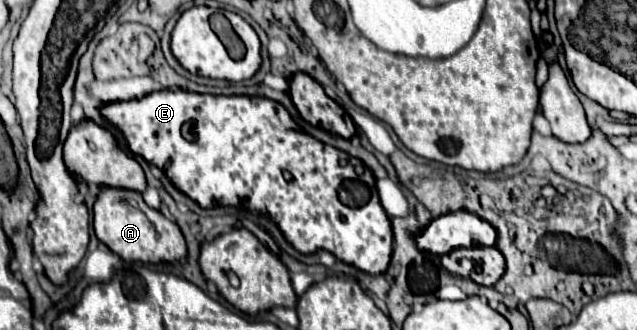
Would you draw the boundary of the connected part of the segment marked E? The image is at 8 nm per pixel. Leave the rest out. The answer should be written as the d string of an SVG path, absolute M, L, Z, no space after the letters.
M158 90L142 98L110 102L100 114L122 132L132 154L164 170L174 188L192 198L198 206L238 206L250 214L266 214L302 254L328 250L338 260L366 274L386 272L392 252L392 228L378 196L372 194L360 208L350 208L338 198L338 188L343 181L358 179L358 160L302 132L282 104L260 96L212 96L188 90Z

